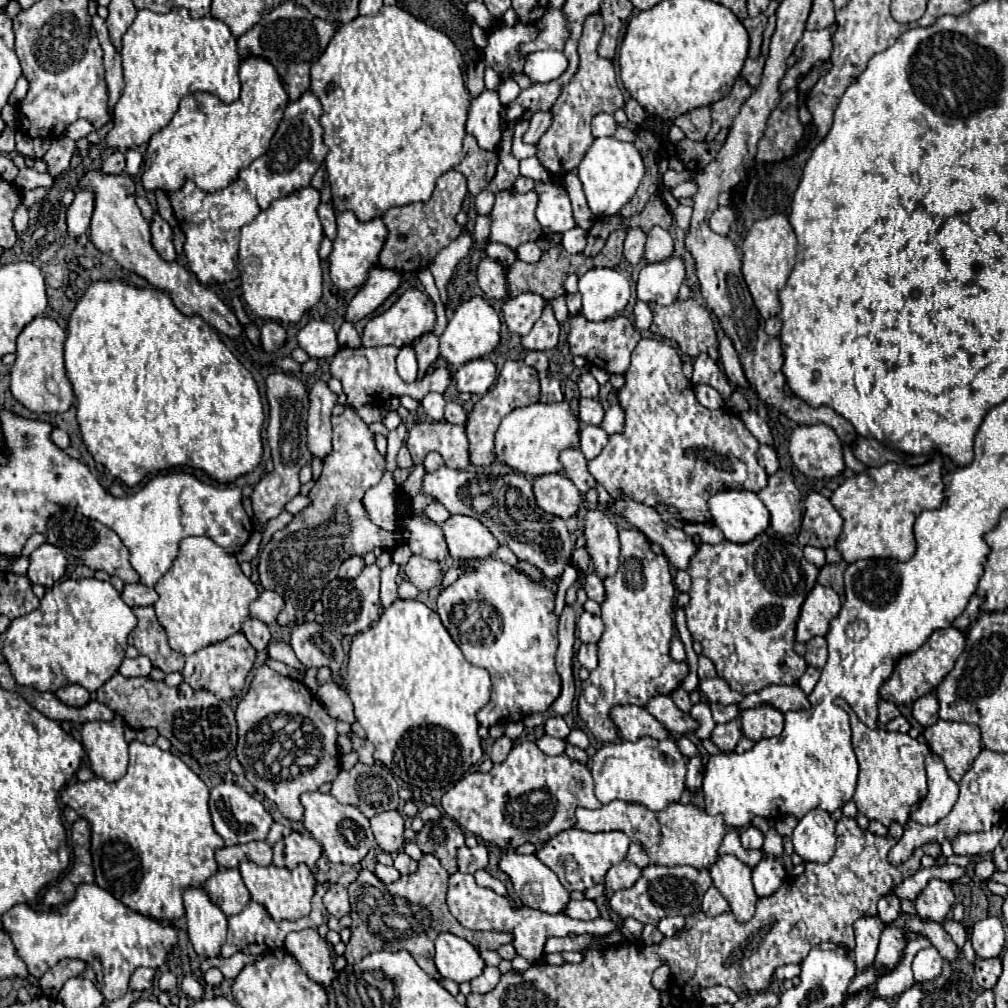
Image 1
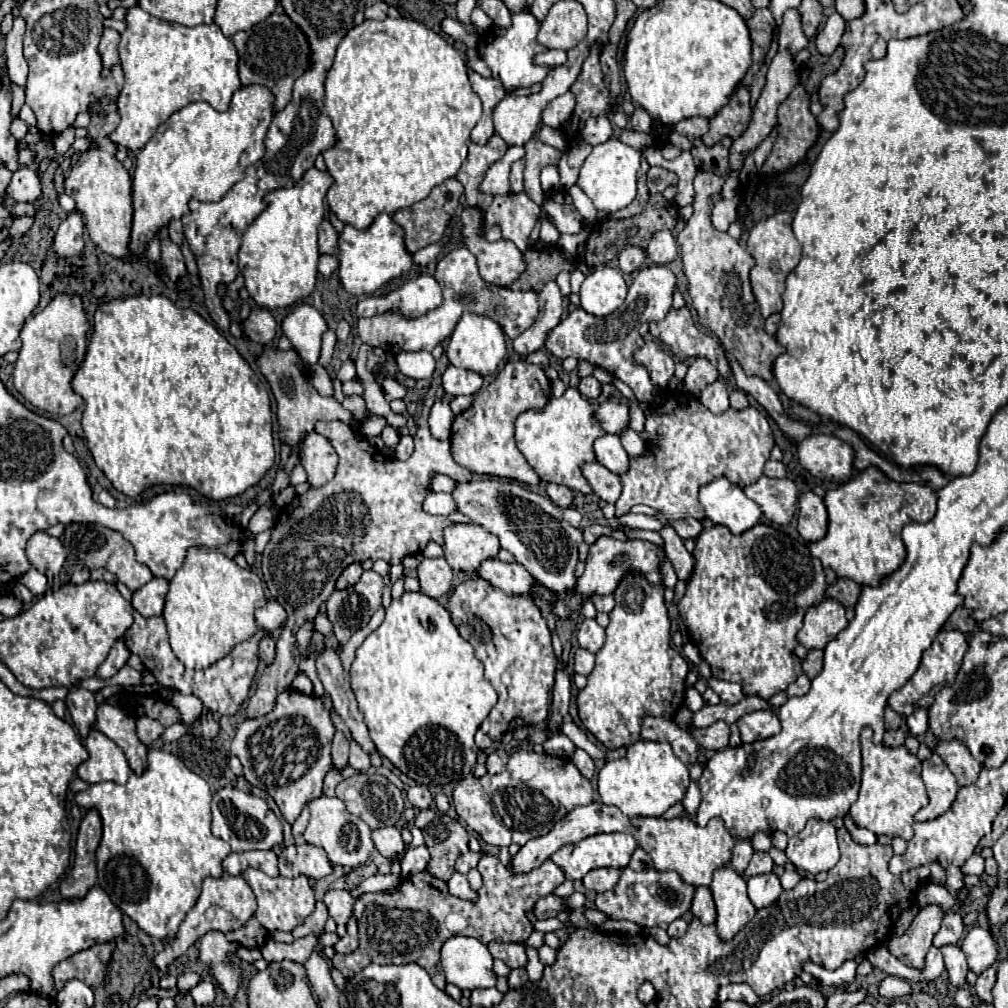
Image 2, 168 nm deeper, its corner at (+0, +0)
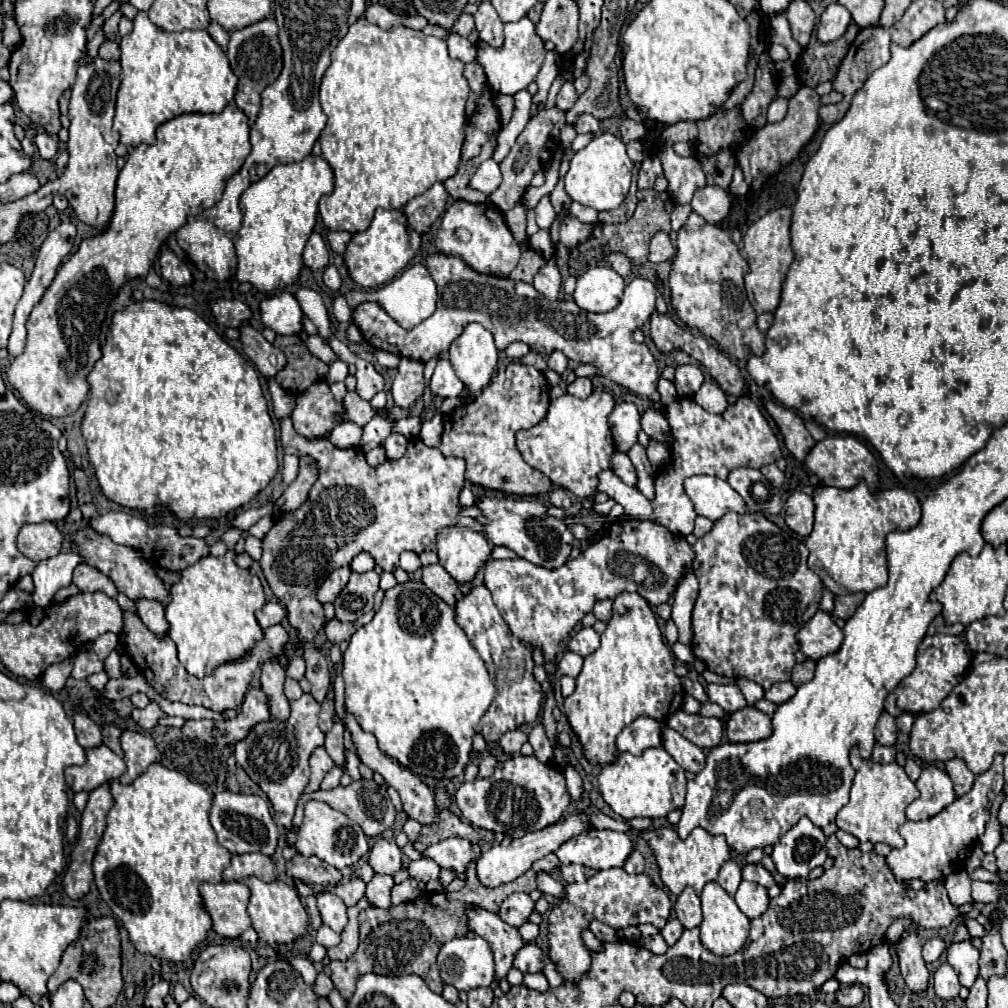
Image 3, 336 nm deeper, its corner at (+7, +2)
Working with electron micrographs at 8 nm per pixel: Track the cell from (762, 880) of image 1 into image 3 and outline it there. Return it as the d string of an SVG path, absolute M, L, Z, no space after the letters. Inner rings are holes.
M742 880L736 894L736 904L738 908L752 920L756 916L762 916L766 910L768 910L768 890L756 882L748 882L748 880Z

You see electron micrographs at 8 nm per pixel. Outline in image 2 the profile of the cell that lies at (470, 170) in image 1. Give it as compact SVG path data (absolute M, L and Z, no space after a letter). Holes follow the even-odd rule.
M493 134L493 136L489 138L489 142L483 144L483 146L481 146L481 144L475 144L473 140L469 140L467 146L469 146L469 156L467 156L465 164L461 166L461 170L459 170L459 174L457 174L455 178L457 178L457 180L463 184L463 188L465 188L467 204L469 204L469 206L475 206L475 208L481 208L481 210L487 210L487 206L491 204L493 196L481 194L481 192L477 190L477 186L479 186L479 182L483 180L485 170L487 170L493 162L501 160L509 146L507 146L507 144L503 142L503 138L499 138L497 134Z

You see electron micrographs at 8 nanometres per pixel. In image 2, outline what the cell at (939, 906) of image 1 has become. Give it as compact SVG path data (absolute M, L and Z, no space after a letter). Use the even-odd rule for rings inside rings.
M927 906L919 910L913 924L905 930L903 936L891 936L887 950L899 958L903 964L921 970L925 954L931 948L931 940L937 934L943 920L943 910L939 906Z

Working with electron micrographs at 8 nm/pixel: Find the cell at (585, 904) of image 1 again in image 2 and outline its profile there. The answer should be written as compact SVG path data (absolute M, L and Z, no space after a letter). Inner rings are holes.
M547 894L547 896L539 898L539 902L535 902L531 912L535 914L537 920L545 920L545 918L557 916L561 910L565 910L563 900L559 896L555 896L555 894Z

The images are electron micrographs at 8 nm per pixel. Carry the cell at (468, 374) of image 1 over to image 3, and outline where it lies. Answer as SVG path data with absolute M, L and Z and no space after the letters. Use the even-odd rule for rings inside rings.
M440 358L430 380L430 388L440 398L456 398L464 392L464 382L456 376L450 360Z

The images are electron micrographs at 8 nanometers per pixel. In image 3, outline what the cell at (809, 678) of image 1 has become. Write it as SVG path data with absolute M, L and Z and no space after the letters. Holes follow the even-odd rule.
M788 680L788 682L778 682L774 684L768 692L766 692L766 700L778 704L784 704L784 700L790 700L796 694L796 686Z

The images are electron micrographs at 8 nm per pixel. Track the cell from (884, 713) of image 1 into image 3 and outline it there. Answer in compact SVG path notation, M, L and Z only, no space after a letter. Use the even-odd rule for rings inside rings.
M882 712L882 716L878 718L876 742L880 742L880 744L894 744L896 742L896 720L888 712Z

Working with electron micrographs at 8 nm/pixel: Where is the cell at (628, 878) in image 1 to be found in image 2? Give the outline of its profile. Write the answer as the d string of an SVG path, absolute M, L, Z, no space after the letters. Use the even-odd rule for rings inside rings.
M595 868L583 878L583 885L588 890L607 892L607 890L611 890L617 884L619 874L621 872L615 870L615 868Z

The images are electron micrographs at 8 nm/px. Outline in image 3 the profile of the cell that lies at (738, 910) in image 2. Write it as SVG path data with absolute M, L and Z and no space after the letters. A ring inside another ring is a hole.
M708 882L700 894L702 898L702 912L704 912L704 920L700 924L700 940L702 944L718 954L718 956L728 956L732 952L738 952L746 938L748 938L748 930L750 930L750 920L748 916L738 908L734 896L730 896L718 882Z

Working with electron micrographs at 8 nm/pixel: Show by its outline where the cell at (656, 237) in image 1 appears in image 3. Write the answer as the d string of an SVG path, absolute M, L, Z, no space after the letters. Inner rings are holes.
M656 232L650 240L650 256L648 260L650 262L666 262L674 258L674 246L670 242L670 236L666 232Z

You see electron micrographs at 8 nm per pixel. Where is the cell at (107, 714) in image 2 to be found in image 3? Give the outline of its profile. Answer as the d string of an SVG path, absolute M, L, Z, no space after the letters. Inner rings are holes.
M122 730L120 736L120 744L124 750L124 762L128 764L128 770L124 774L124 778L120 782L128 784L132 782L136 776L140 776L140 772L146 772L148 764L158 760L158 750L154 744L154 738L144 732L132 732L132 730Z

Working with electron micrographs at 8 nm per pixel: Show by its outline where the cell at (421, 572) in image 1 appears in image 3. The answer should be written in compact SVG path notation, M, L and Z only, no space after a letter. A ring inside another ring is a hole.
M430 564L430 566L422 566L422 582L438 596L442 598L448 606L456 604L456 588L458 582L440 566L440 564Z

